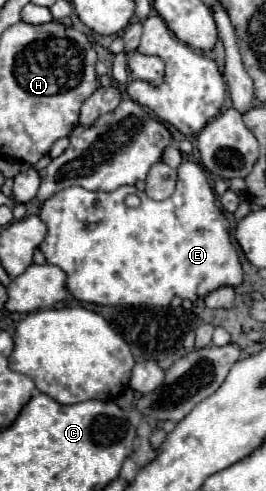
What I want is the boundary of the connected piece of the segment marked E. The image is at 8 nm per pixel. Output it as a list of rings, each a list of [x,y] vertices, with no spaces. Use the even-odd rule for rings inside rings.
[[[183,161],[177,173],[177,189],[165,201],[153,201],[135,187],[119,187],[111,193],[67,187],[41,205],[39,217],[47,225],[47,237],[39,249],[49,265],[65,271],[67,289],[73,299],[99,305],[167,307],[173,297],[189,299],[195,303],[217,287],[237,287],[243,283],[243,267],[237,249],[231,243],[229,221],[217,205],[203,167],[193,161]],[[129,193],[137,193],[141,197],[139,207],[131,209],[123,203],[125,195]],[[89,223],[95,223],[97,227],[89,229]]]

